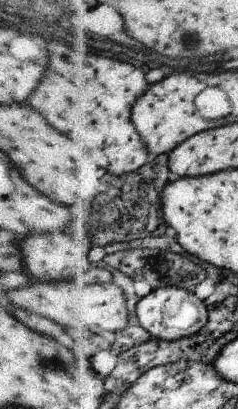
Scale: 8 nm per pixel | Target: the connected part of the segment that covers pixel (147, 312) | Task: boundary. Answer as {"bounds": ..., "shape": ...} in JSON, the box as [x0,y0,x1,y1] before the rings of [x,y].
{"bounds":[137,285,211,342],"shape":[[[178,285],[156,287],[150,295],[141,298],[137,308],[139,323],[151,333],[152,339],[169,342],[192,337],[204,327],[208,327],[211,310],[211,307],[198,297],[197,292]]]}

